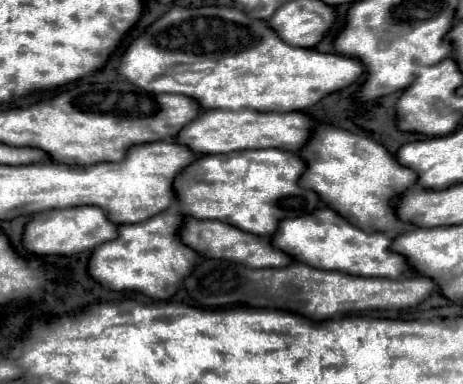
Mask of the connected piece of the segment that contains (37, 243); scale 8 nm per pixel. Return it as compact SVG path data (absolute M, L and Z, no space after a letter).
M76 206L66 210L46 210L36 214L32 220L24 224L22 246L24 250L38 256L74 256L84 250L92 250L102 242L110 242L116 238L116 224L112 224L104 210L98 206Z

